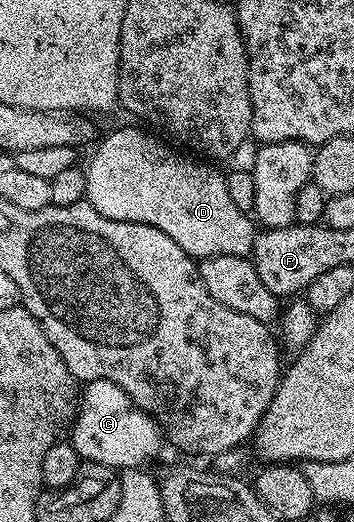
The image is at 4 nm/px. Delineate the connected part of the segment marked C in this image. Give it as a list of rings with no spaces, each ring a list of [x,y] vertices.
[[[91,380],[79,396],[77,415],[71,425],[71,443],[82,461],[102,464],[114,470],[141,468],[160,450],[163,433],[147,413],[136,408],[115,382]]]

